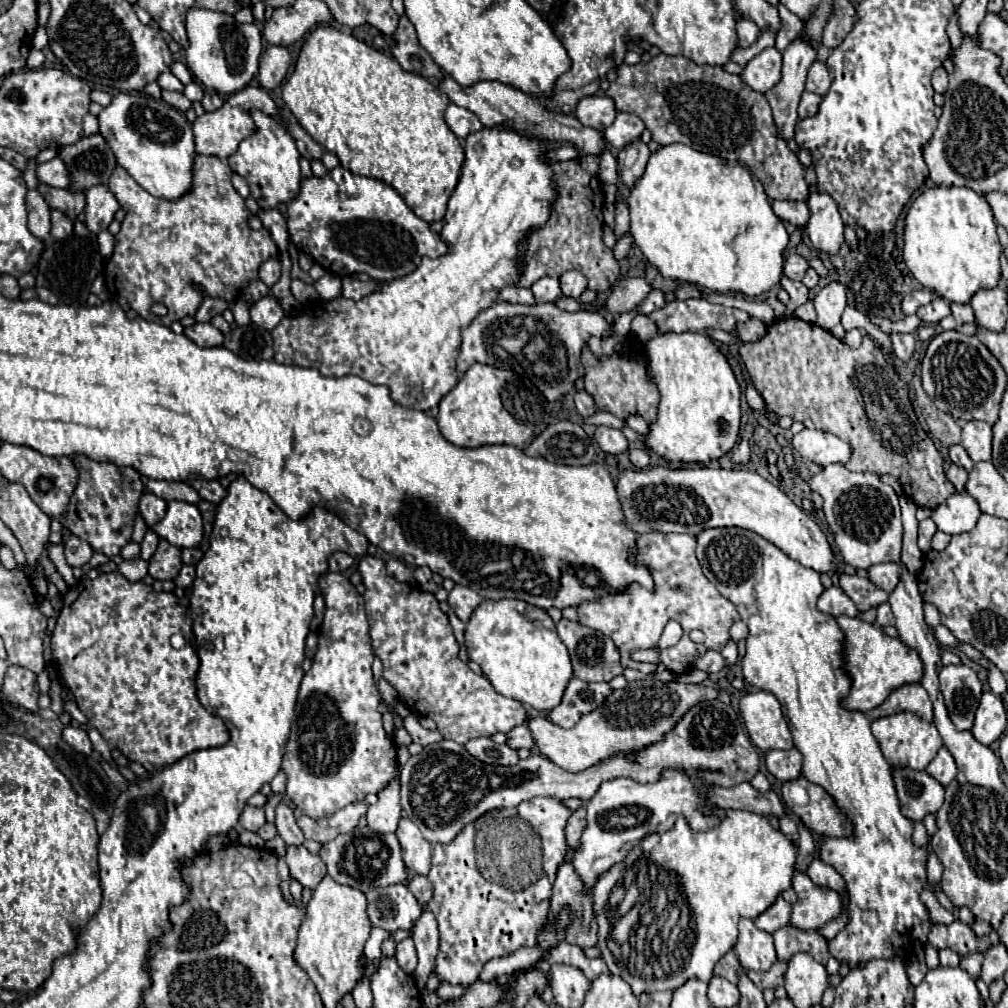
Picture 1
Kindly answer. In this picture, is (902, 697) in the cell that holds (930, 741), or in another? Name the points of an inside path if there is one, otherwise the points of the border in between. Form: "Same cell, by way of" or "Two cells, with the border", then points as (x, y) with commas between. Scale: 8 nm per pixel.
Two cells, with the border (871, 722), (882, 717), (888, 717), (888, 715), (894, 715), (894, 713), (901, 713), (902, 711), (915, 713), (926, 721), (933, 721)

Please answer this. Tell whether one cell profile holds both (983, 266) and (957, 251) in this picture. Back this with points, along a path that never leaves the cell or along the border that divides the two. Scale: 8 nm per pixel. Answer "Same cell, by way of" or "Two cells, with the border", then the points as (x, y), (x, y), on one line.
Same cell, by way of (970, 256)

